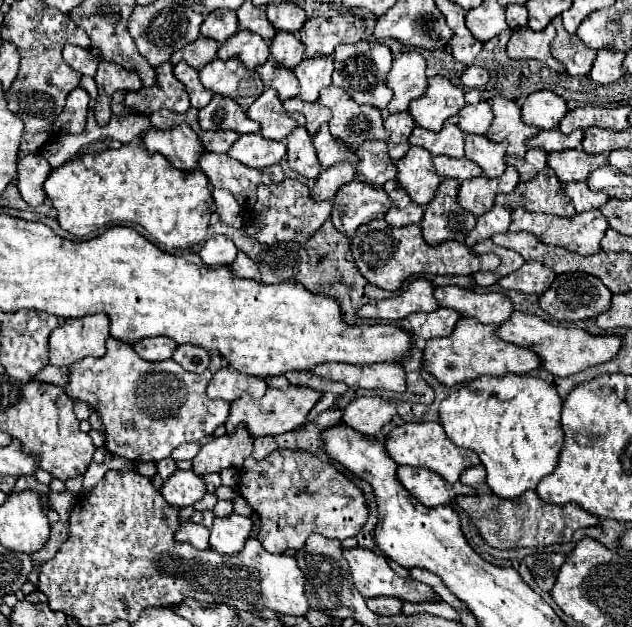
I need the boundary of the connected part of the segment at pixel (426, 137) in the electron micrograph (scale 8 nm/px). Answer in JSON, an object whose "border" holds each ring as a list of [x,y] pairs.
{"border":[[[444,122],[440,132],[432,132],[416,126],[410,144],[426,148],[430,154],[444,154],[450,158],[464,158],[464,132],[450,122]]]}

